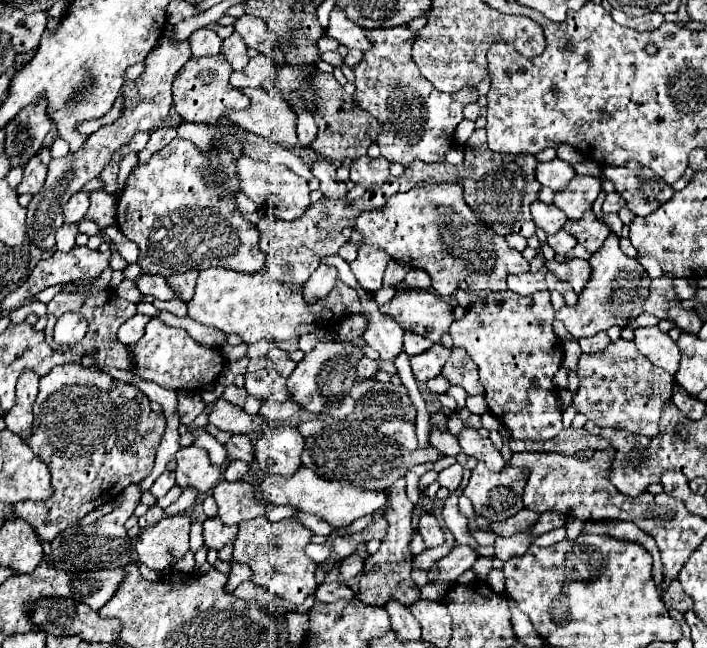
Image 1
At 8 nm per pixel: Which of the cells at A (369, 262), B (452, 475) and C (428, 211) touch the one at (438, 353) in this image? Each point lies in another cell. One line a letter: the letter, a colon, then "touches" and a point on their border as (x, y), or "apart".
A: apart
B: apart
C: apart

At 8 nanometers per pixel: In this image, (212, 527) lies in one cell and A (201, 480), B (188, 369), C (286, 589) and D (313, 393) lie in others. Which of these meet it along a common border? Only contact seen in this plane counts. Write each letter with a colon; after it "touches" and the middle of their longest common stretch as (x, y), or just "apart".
A: apart
B: apart
C: touches (236, 535)
D: apart

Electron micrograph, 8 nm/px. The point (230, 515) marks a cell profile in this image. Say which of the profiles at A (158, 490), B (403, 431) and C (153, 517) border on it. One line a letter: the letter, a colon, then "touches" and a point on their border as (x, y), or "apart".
A: apart
B: apart
C: apart

